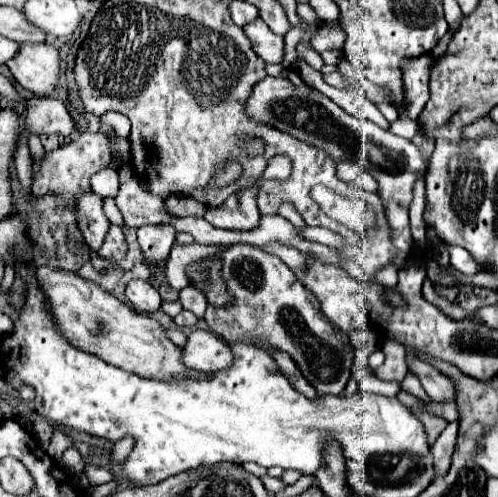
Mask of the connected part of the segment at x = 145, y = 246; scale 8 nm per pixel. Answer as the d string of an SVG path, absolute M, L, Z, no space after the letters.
M145 224L137 228L137 240L145 264L149 268L157 268L157 264L169 258L175 244L175 228L171 224Z

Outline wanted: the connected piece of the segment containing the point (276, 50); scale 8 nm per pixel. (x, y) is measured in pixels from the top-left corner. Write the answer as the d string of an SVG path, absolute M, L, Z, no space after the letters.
M261 18L247 24L245 34L249 36L251 46L259 58L263 58L265 62L281 62L283 60L283 54L285 54L283 36L271 32L271 28Z

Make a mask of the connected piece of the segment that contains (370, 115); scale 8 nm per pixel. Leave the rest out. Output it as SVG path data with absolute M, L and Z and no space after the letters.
M366 100L365 104L361 107L361 116L366 117L367 120L377 124L380 128L389 131L389 122L371 101Z

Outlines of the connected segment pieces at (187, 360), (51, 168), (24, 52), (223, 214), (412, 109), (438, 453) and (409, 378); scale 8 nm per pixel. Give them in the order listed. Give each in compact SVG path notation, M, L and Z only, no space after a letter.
M199 328L187 334L187 342L181 348L181 360L189 370L217 372L231 364L231 350L221 336Z
M83 132L73 142L46 153L41 161L33 160L33 194L35 198L43 198L47 192L55 192L63 196L63 206L71 206L81 192L91 190L89 176L109 166L109 160L107 138L101 132Z
M21 42L17 56L7 60L5 66L23 88L43 96L55 88L59 54L49 42Z
M251 182L235 190L221 206L207 208L205 220L215 228L227 230L251 230L259 222L259 208L257 208L257 184Z
M429 54L419 58L407 58L403 60L403 112L401 118L417 120L419 112L423 110L423 104L427 104L427 80L429 72L427 68L433 64L433 58Z
M457 422L447 424L445 432L437 438L437 442L431 446L431 456L433 456L433 464L435 464L435 478L443 478L449 472L449 460L455 448L455 440L457 440Z
M407 372L407 376L405 376L405 380L403 380L401 388L403 388L405 392L409 392L409 394L413 394L413 396L421 398L421 400L425 400L425 402L431 402L431 398L427 396L427 392L423 392L423 386L419 384L419 380L417 380L411 372Z

